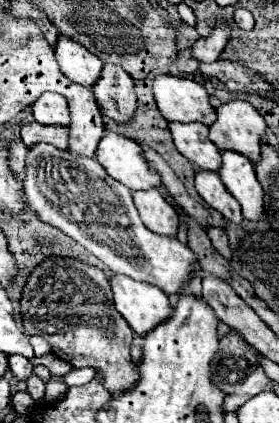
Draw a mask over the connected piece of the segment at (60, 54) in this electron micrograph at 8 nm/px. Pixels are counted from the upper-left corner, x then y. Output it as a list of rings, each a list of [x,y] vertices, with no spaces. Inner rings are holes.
[[[59,37],[55,45],[55,59],[61,71],[75,83],[91,87],[101,75],[103,61],[89,53],[83,45],[73,41],[71,37]]]

